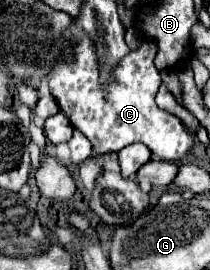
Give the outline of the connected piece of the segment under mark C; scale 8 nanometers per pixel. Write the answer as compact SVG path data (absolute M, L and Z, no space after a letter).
M72 24L66 30L66 38L76 44L74 60L60 62L50 74L48 82L60 110L68 116L72 126L92 142L94 150L106 154L118 152L128 144L142 142L150 148L152 154L162 160L172 160L176 164L178 160L184 160L194 148L194 134L190 134L174 114L160 110L154 102L154 94L162 84L160 72L154 66L154 58L158 52L156 44L152 40L144 40L138 50L132 50L120 62L120 66L116 68L116 80L110 82L110 86L102 86L98 80L92 40L82 28L78 28L78 24Z

